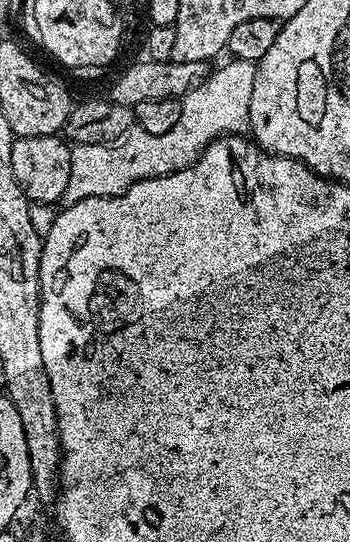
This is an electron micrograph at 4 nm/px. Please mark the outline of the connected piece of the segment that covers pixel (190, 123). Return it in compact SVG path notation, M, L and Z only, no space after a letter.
M229 60L219 70L211 69L200 85L193 86L181 99L180 124L172 132L153 134L134 128L117 144L84 144L70 146L72 172L68 188L60 202L63 207L85 198L107 198L124 193L132 184L145 178L180 172L198 161L210 145L223 136L234 136L250 121L252 88L256 80L256 66L252 62Z

